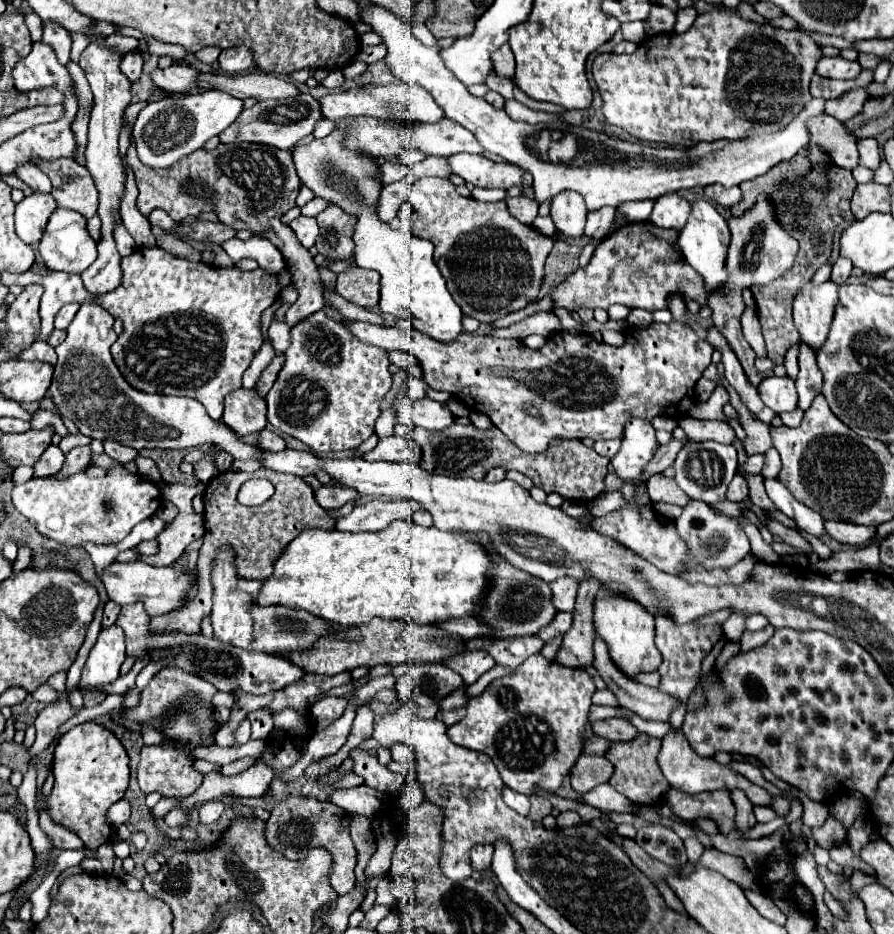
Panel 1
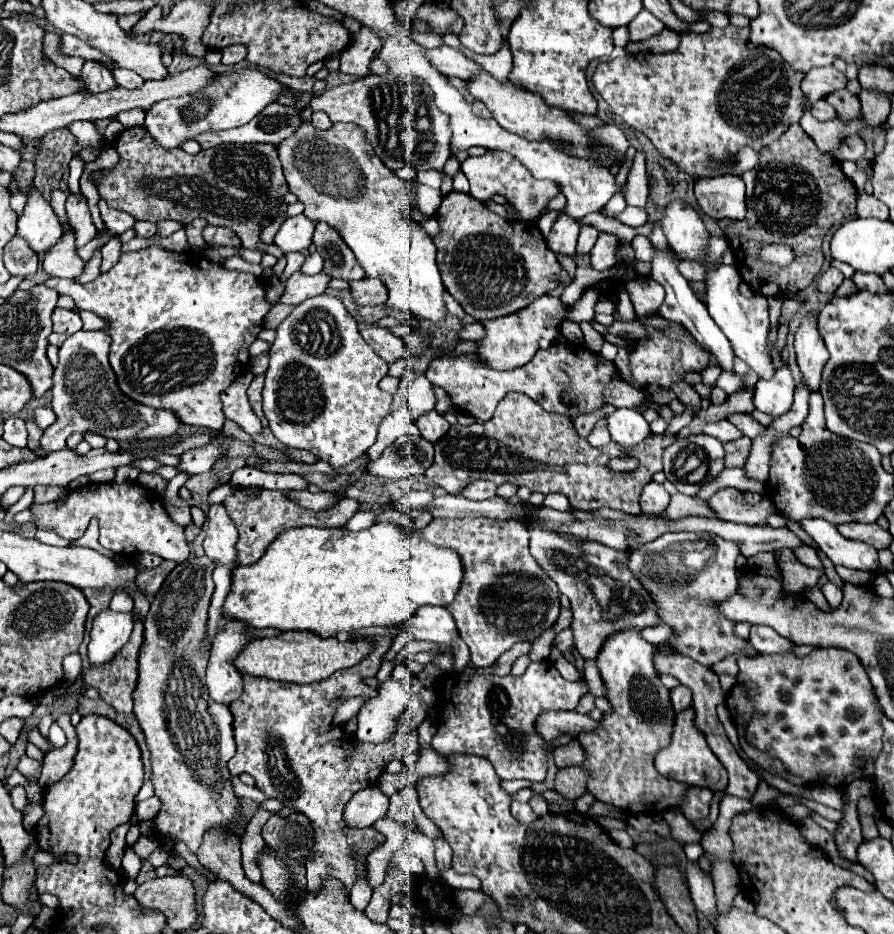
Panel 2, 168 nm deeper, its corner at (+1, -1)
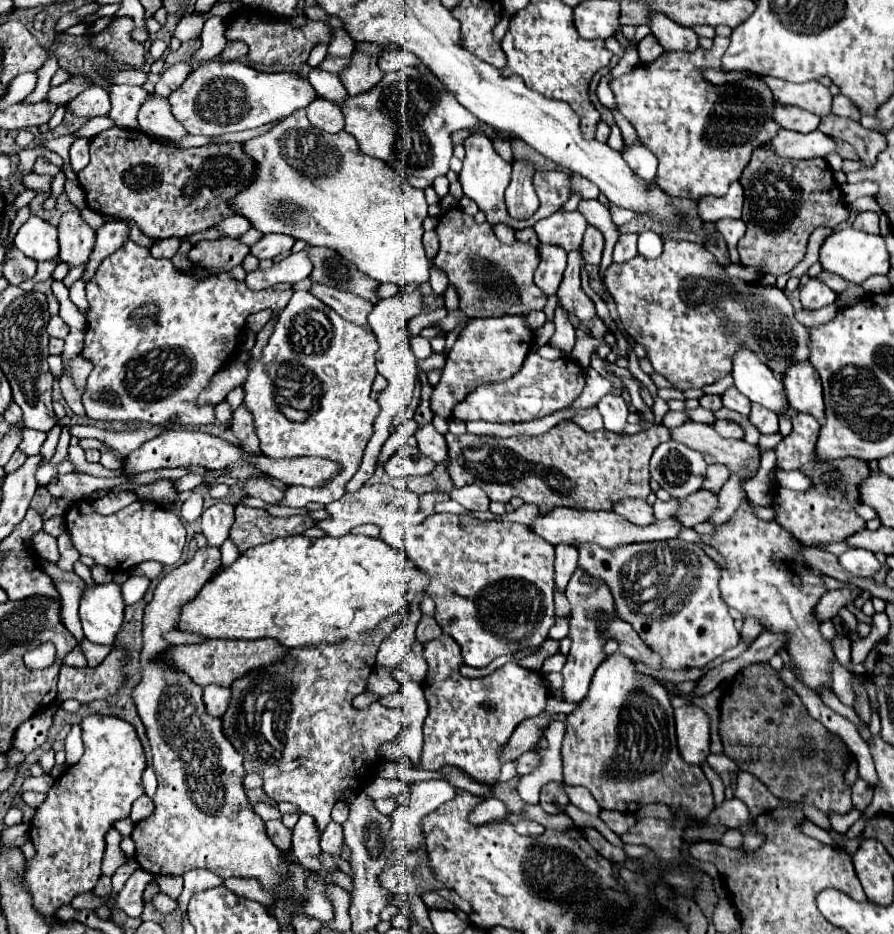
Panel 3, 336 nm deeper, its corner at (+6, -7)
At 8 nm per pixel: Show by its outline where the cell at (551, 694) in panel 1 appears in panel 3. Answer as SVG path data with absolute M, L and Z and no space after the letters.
M448 634L424 644L424 658L428 662L424 680L428 716L424 722L422 768L438 770L442 766L456 766L478 782L498 782L502 770L500 752L510 734L528 716L542 714L548 704L550 692L544 676L508 662L488 676L466 678L458 672L462 656Z

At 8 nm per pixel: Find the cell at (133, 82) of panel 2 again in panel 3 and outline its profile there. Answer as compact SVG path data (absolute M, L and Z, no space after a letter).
M114 84L110 88L110 100L112 100L112 110L110 118L120 126L120 128L138 128L136 114L142 106L142 102L150 94L142 86L124 86L124 84Z

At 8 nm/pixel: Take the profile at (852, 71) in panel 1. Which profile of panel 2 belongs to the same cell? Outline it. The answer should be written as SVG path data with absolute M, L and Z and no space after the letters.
M823 66L823 68L811 68L803 76L801 90L809 98L809 102L817 102L827 94L845 88L845 84L847 84L847 78L843 72L835 70L833 66Z

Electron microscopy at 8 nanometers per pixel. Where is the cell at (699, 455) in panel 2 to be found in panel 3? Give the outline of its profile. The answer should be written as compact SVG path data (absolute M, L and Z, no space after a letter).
M674 440L660 444L650 458L652 478L674 498L698 492L702 488L706 468L708 464L698 450L690 450L686 444Z

